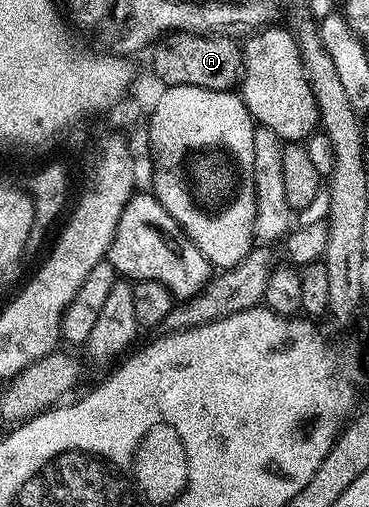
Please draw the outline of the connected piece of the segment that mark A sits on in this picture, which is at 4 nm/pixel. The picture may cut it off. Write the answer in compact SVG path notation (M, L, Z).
M178 32L164 36L150 49L151 68L160 85L197 86L209 90L230 92L240 83L243 74L243 49L227 34L192 36Z

